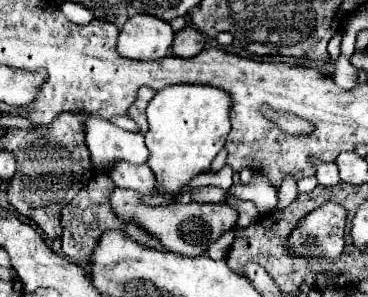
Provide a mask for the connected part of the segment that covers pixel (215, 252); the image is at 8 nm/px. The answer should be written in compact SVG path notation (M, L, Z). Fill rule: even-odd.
M232 227L228 233L222 233L222 237L220 237L214 245L210 245L208 255L210 255L212 259L224 259L224 257L228 255L228 249L230 249L230 245L232 245L232 241L234 241L234 229L236 229L236 227Z

